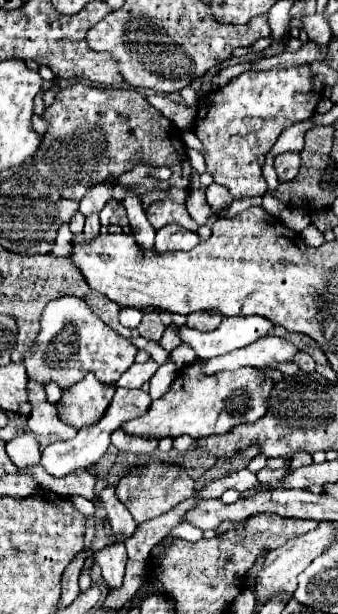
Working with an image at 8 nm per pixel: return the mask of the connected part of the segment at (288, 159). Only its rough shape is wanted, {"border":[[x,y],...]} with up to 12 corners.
{"border":[[281,152],[275,156],[279,180],[297,176],[301,152]]}

